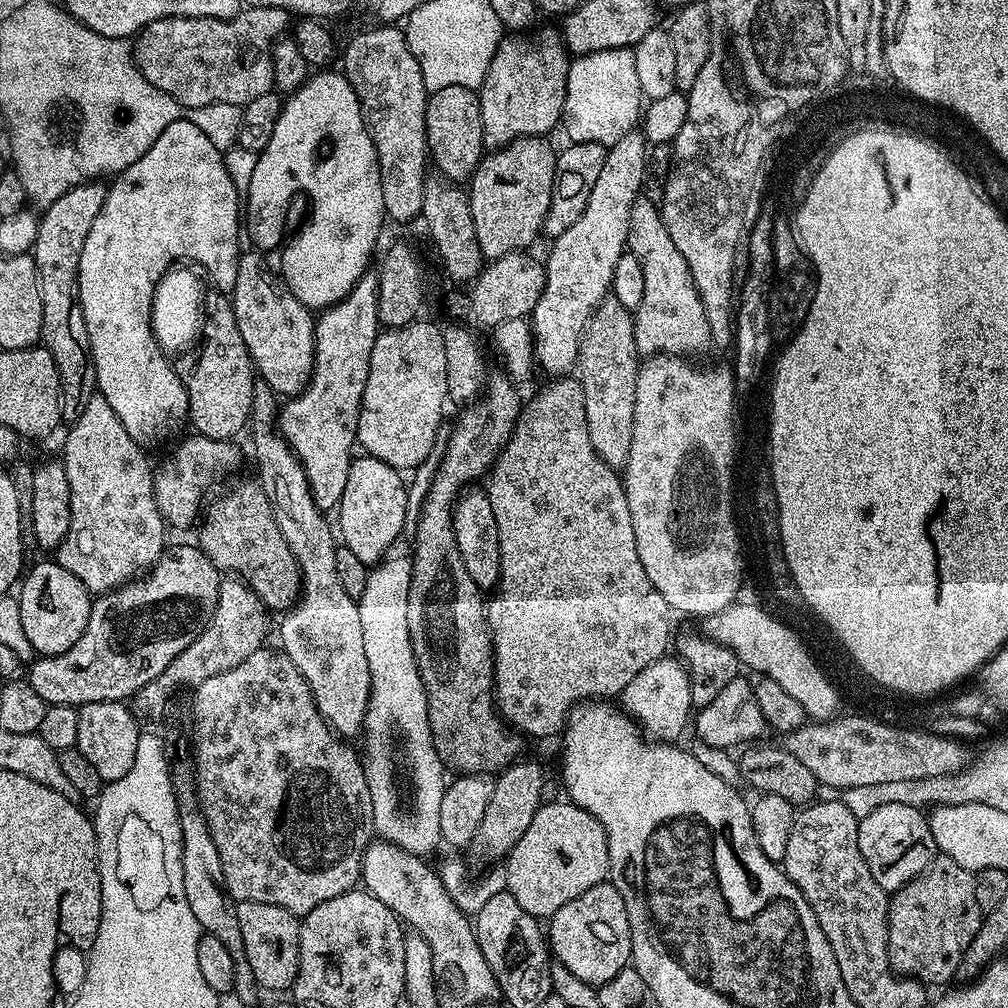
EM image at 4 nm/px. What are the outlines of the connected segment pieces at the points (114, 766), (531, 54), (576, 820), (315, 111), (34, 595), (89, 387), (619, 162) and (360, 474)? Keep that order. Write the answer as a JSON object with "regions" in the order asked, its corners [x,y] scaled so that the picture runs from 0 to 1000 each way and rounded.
{"regions":[[[[110,694],[80,698],[77,702],[77,732],[74,742],[79,745],[81,752],[89,755],[93,764],[97,764],[100,775],[116,774],[127,767],[133,756],[140,725],[137,712],[126,697]]],[[[508,34],[497,39],[492,48],[490,58],[484,66],[480,82],[474,88],[476,96],[476,112],[478,113],[478,129],[480,130],[480,146],[484,149],[495,149],[519,135],[545,134],[548,126],[557,122],[562,101],[562,77],[563,76],[564,53],[559,43],[540,40],[536,45],[519,40],[519,35]]],[[[537,797],[522,827],[514,831],[499,858],[502,884],[522,907],[533,911],[548,910],[562,895],[569,895],[581,883],[604,872],[601,823],[579,802],[559,797]]],[[[321,69],[311,74],[299,87],[289,92],[281,100],[281,107],[272,127],[271,136],[268,137],[268,143],[264,145],[262,151],[253,156],[244,191],[245,233],[246,230],[250,233],[251,240],[255,242],[251,243],[255,247],[261,248],[263,251],[275,250],[278,253],[278,262],[276,261],[277,273],[292,292],[292,296],[296,296],[296,300],[300,300],[304,305],[311,308],[327,306],[347,292],[349,285],[361,275],[362,270],[366,269],[368,262],[365,261],[369,258],[369,249],[373,246],[373,237],[377,234],[377,225],[383,222],[375,153],[373,152],[369,135],[365,131],[365,124],[361,118],[361,109],[355,101],[355,93],[351,93],[351,89],[343,76],[336,70],[329,70]]],[[[48,554],[31,563],[32,561],[18,579],[22,625],[26,625],[26,633],[30,633],[33,648],[60,651],[81,633],[81,625],[85,625],[85,617],[89,617],[92,592],[85,581],[81,581],[81,577],[77,577],[77,573],[55,555]]],[[[88,181],[70,187],[62,192],[62,196],[58,196],[58,200],[47,203],[39,215],[40,227],[35,245],[30,250],[36,260],[42,292],[40,332],[43,344],[50,347],[58,363],[62,417],[67,423],[77,416],[85,399],[95,389],[95,368],[89,351],[83,309],[79,303],[77,260],[81,256],[81,244],[85,244],[85,232],[89,232],[89,224],[93,224],[93,216],[97,216],[106,192],[102,182]]],[[[634,130],[622,131],[613,141],[602,148],[603,156],[597,161],[597,170],[593,172],[593,181],[581,199],[581,208],[577,208],[577,216],[562,228],[562,232],[551,235],[547,239],[548,247],[544,250],[544,260],[539,263],[541,268],[541,286],[527,313],[528,348],[531,360],[544,375],[560,375],[563,369],[572,364],[575,355],[575,341],[579,338],[579,328],[583,325],[589,308],[599,295],[604,293],[609,276],[609,264],[613,264],[613,256],[623,246],[623,229],[625,228],[625,208],[636,193],[635,186],[639,183],[639,166],[645,163],[645,147]]],[[[364,450],[354,451],[347,462],[347,471],[343,473],[343,486],[339,486],[335,501],[335,532],[340,543],[347,545],[363,561],[376,561],[386,547],[384,544],[393,535],[398,535],[400,518],[403,515],[405,486],[402,473],[397,472],[400,471],[394,465]]]]}

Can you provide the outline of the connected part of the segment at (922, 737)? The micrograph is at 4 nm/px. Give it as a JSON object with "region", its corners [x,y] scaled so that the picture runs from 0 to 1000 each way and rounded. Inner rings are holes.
{"region":[[[858,708],[848,709],[837,711],[834,709],[832,712],[826,712],[820,716],[800,716],[792,724],[783,726],[777,731],[777,742],[784,748],[788,748],[788,752],[792,752],[792,756],[796,756],[796,760],[802,761],[804,768],[808,768],[811,779],[834,784],[849,780],[870,779],[875,776],[942,769],[957,761],[957,739],[951,733],[926,729],[922,725],[910,724],[908,721],[878,718],[873,713]]]}

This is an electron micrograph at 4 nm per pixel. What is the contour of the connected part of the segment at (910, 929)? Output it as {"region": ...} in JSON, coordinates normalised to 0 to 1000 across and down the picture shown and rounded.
{"region":[[[936,847],[926,848],[925,853],[921,856],[921,861],[915,863],[915,867],[911,867],[903,875],[899,875],[899,879],[895,879],[889,885],[884,886],[881,894],[881,949],[883,950],[883,958],[885,964],[893,970],[904,970],[913,973],[918,978],[926,978],[925,976],[937,976],[941,971],[947,969],[950,958],[954,954],[954,950],[958,946],[958,938],[962,938],[962,935],[966,935],[966,927],[970,927],[974,906],[970,899],[970,894],[966,892],[966,868],[960,865],[954,859],[950,859],[950,855],[946,855],[946,851]]]}

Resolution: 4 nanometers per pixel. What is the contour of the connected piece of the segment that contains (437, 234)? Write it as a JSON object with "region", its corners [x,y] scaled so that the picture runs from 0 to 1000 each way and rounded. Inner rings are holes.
{"region":[[[430,170],[421,179],[419,214],[422,219],[425,217],[425,230],[445,276],[452,284],[467,283],[475,276],[482,259],[474,244],[474,232],[470,232],[470,212],[466,212],[463,189],[453,180]]]}

